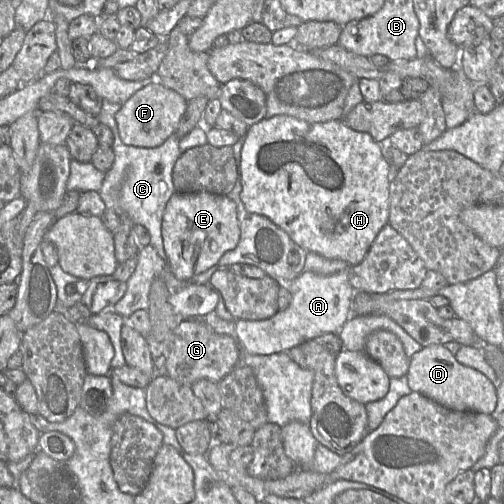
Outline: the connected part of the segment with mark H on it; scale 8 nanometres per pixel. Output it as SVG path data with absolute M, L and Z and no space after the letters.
M275 115L270 118L264 118L250 126L244 138L240 165L242 183L240 198L246 210L270 219L274 224L283 229L296 244L308 252L318 253L328 259L343 260L350 266L360 264L379 232L389 221L391 166L382 154L382 145L377 143L368 133L351 129L342 119L324 123L309 123L289 115Z

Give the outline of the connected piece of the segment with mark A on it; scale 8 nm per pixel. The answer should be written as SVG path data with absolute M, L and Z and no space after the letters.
M348 269L332 275L302 272L288 284L292 294L289 307L266 320L236 320L235 330L241 347L249 354L270 355L291 348L323 334L339 333L351 317L351 303L356 290L349 281Z

